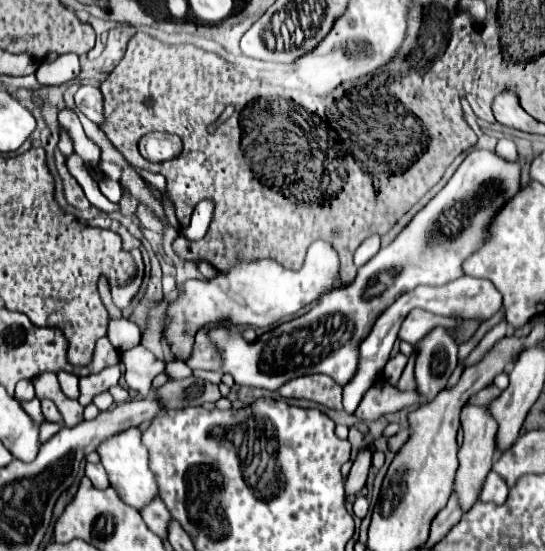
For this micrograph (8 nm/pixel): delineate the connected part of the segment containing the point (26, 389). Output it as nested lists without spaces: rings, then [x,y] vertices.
[[[20,381],[20,383],[18,383],[18,399],[20,399],[20,401],[30,401],[30,399],[34,399],[34,397],[36,397],[36,393],[34,393],[32,381]]]

